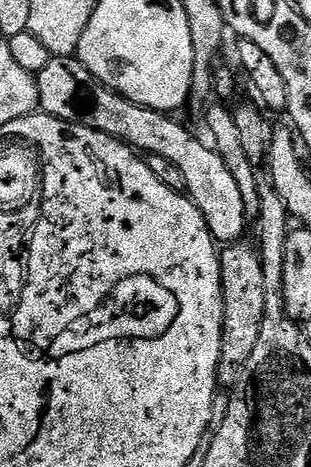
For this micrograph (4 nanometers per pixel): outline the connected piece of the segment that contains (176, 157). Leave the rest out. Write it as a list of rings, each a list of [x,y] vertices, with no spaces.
[[[50,56],[46,65],[36,74],[38,86],[38,108],[45,115],[59,116],[73,124],[86,124],[97,132],[129,144],[142,154],[159,155],[176,166],[184,174],[185,191],[200,210],[208,230],[219,245],[237,244],[248,229],[245,218],[243,195],[236,186],[225,165],[224,158],[214,146],[205,140],[197,140],[173,115],[153,112],[140,106],[119,92],[101,84],[74,56]]]

